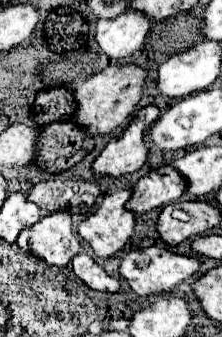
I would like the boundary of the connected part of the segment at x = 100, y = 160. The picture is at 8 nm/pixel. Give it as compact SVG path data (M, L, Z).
M158 106L140 108L134 114L132 122L126 126L126 130L120 134L120 138L110 140L104 146L100 156L94 160L92 170L108 176L120 176L140 170L148 160L148 148L150 148L144 132L158 118L160 118Z

